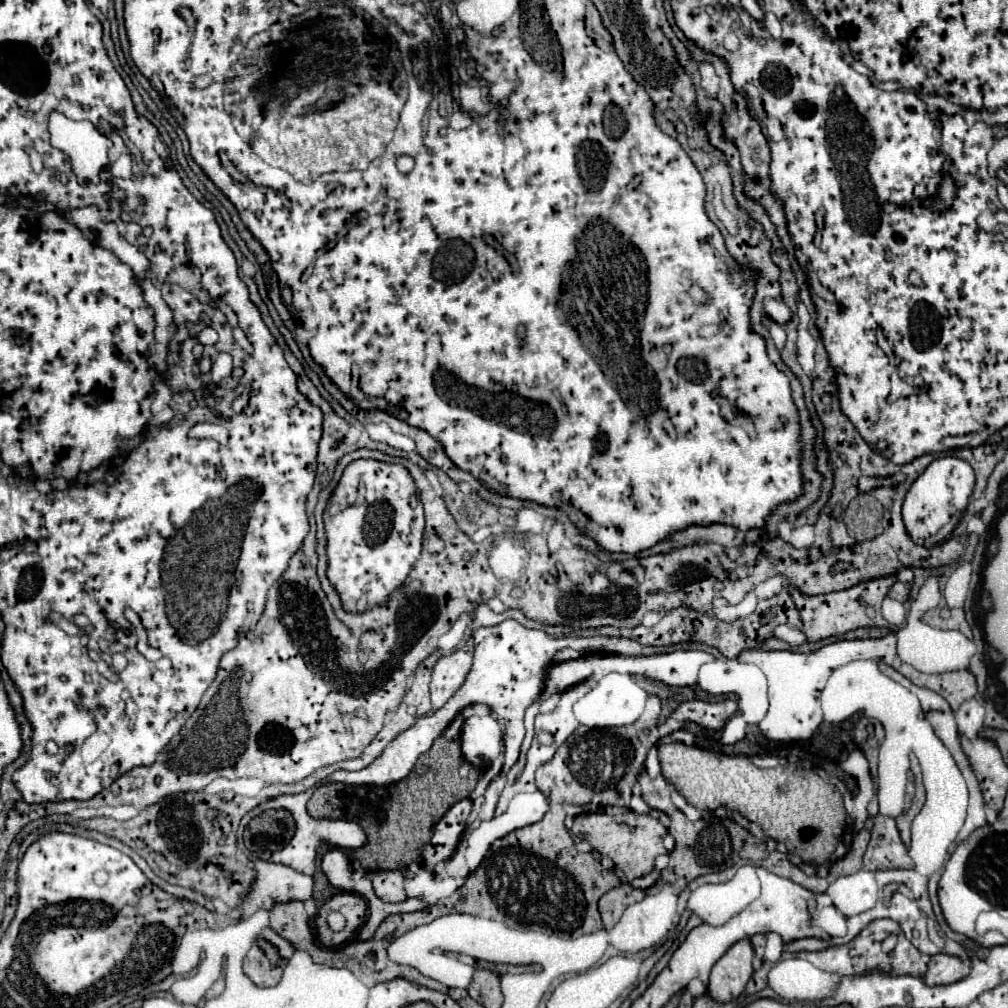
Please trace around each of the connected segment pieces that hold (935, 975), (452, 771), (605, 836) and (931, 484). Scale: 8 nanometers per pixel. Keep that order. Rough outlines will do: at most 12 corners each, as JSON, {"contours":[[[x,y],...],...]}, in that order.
{"contours":[[[934,955],[926,985],[950,985],[964,979],[970,965],[954,955]],[[438,737],[388,787],[326,783],[314,819],[358,823],[360,863],[406,869],[478,771]],[[588,813],[572,835],[610,857],[628,881],[666,853],[650,815]],[[934,459],[904,499],[912,541],[950,539],[974,491],[974,469]]]}

